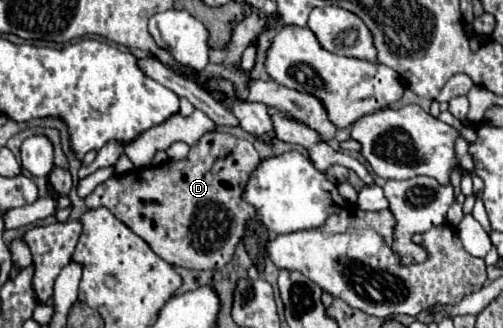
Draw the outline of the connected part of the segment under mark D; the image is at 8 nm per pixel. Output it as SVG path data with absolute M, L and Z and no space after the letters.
M212 131L206 133L194 147L190 147L190 155L186 159L166 161L156 167L114 175L108 181L100 183L84 201L90 209L110 209L122 223L126 223L136 235L140 235L156 255L160 255L170 265L198 271L222 269L232 261L236 245L244 237L246 223L256 217L256 209L252 209L252 205L242 199L244 185L248 185L248 177L252 175L252 169L256 169L256 165L260 165L260 155L250 141Z

